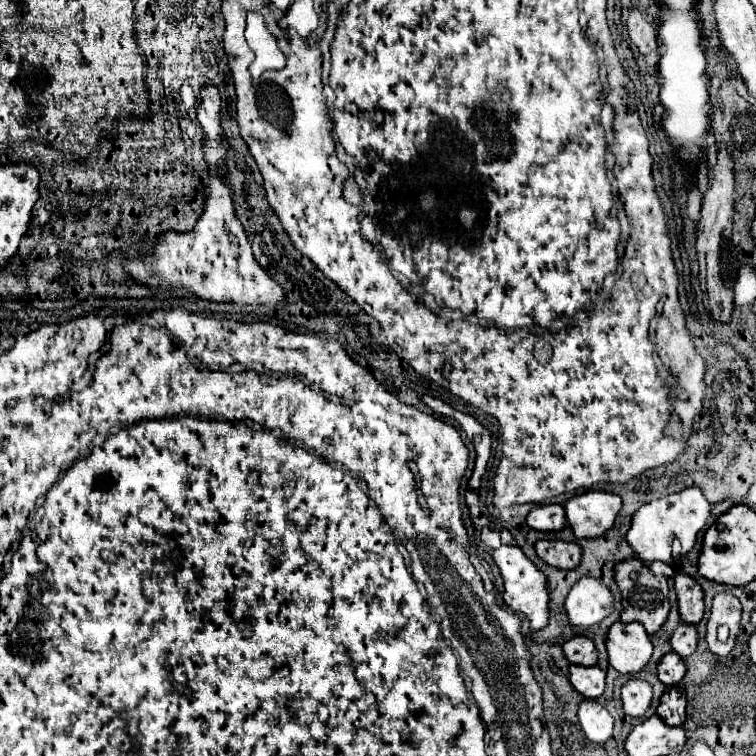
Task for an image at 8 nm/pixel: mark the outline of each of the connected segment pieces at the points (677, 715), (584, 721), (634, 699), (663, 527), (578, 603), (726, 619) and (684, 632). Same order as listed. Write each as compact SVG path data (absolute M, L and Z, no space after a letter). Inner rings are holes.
M679 686L667 688L659 700L657 716L667 722L667 726L681 726L685 722L685 692Z
M583 700L577 710L579 724L591 742L605 742L613 734L611 714L595 700Z
M639 678L629 680L621 688L623 712L629 716L635 716L635 718L643 716L651 704L651 698L653 698L653 688L645 680L639 680Z
M685 488L677 494L669 494L659 500L651 500L649 504L643 504L631 518L631 526L627 530L627 542L633 546L635 556L649 566L651 562L671 562L671 542L677 538L683 546L683 554L687 554L693 544L697 532L705 526L711 512L711 504L703 496L699 488Z
M581 578L565 598L565 612L573 626L589 628L607 618L613 610L613 594L595 578Z
M721 592L713 598L711 604L711 614L709 614L709 622L707 622L707 634L705 640L709 644L709 650L715 656L727 656L733 646L735 646L735 638L739 632L739 620L741 620L741 604L733 594ZM721 624L729 626L729 638L727 642L719 642L717 638L717 628Z
M679 624L669 638L671 650L681 658L689 658L697 648L697 630L693 624Z

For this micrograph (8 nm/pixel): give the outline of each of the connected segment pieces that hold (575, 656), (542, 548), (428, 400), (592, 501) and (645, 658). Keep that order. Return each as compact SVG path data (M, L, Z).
M575 636L565 642L563 646L565 660L569 664L579 664L579 666L595 666L597 664L597 648L593 640L585 636Z
M539 540L535 544L537 556L555 568L571 570L581 562L581 548L571 542L555 542L555 540Z
M425 396L423 402L425 402L425 404L429 406L435 414L439 414L439 416L447 416L447 418L449 418L449 404L445 404L443 400L433 398L433 396Z
M585 492L569 498L563 506L575 538L597 538L613 526L621 498L609 492Z
M615 622L607 632L607 662L619 674L637 674L645 668L653 654L649 634L639 622Z

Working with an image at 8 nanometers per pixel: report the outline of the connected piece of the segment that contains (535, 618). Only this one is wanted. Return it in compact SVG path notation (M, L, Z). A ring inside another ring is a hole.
M501 546L499 550L495 550L495 556L493 556L497 568L501 570L501 576L503 576L503 602L513 610L513 612L521 612L527 616L529 620L529 628L531 630L541 630L547 626L549 622L549 592L547 592L547 578L545 574L541 574L541 570L537 570L533 566L533 562L521 552L519 546Z

